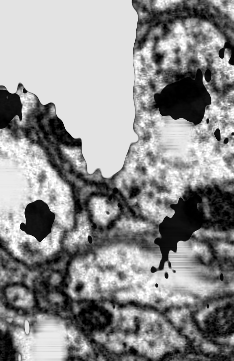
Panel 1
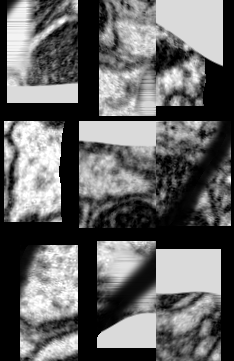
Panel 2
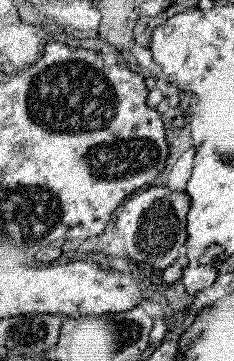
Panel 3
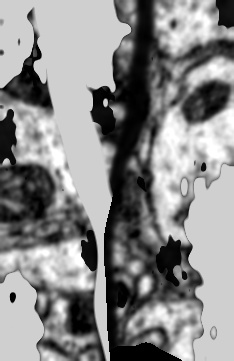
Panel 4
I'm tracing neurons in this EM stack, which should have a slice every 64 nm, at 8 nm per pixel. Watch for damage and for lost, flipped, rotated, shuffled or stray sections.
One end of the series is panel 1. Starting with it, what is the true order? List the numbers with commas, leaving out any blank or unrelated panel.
1, 4, 3, 2

